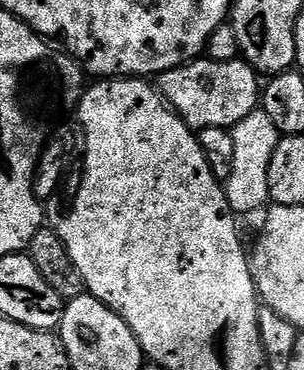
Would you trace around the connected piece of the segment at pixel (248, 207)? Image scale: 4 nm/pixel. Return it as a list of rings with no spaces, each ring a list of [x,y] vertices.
[[[256,109],[245,117],[237,126],[230,128],[233,137],[233,173],[225,180],[227,200],[236,216],[251,215],[254,211],[262,212],[268,206],[271,194],[269,193],[269,161],[273,161],[273,153],[277,149],[281,138],[277,125],[269,113]]]

